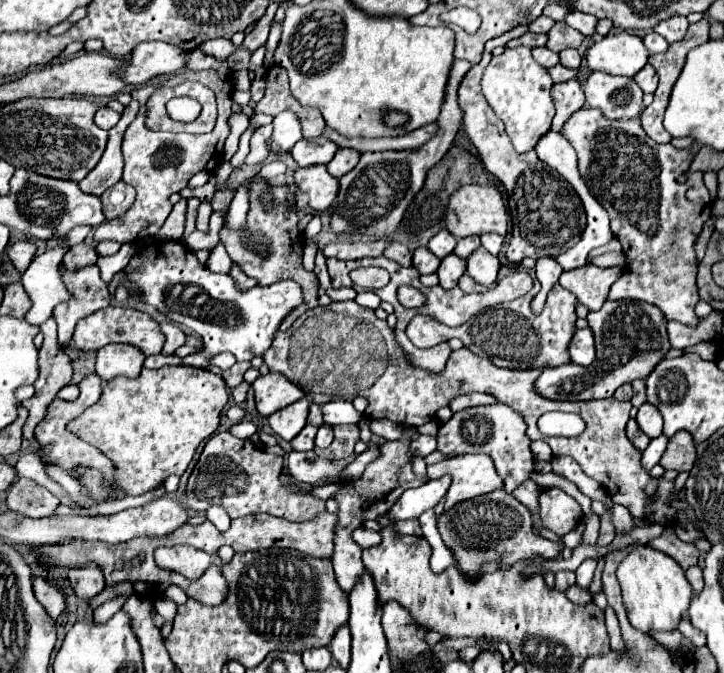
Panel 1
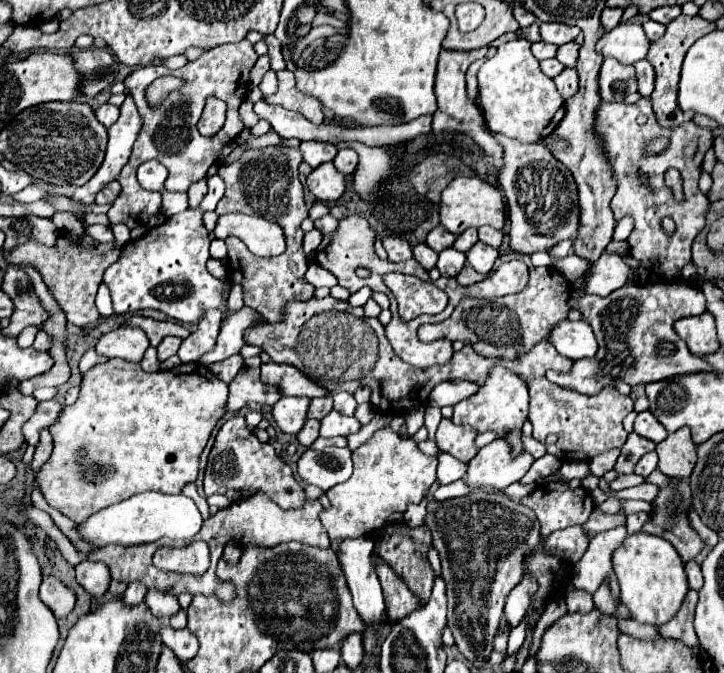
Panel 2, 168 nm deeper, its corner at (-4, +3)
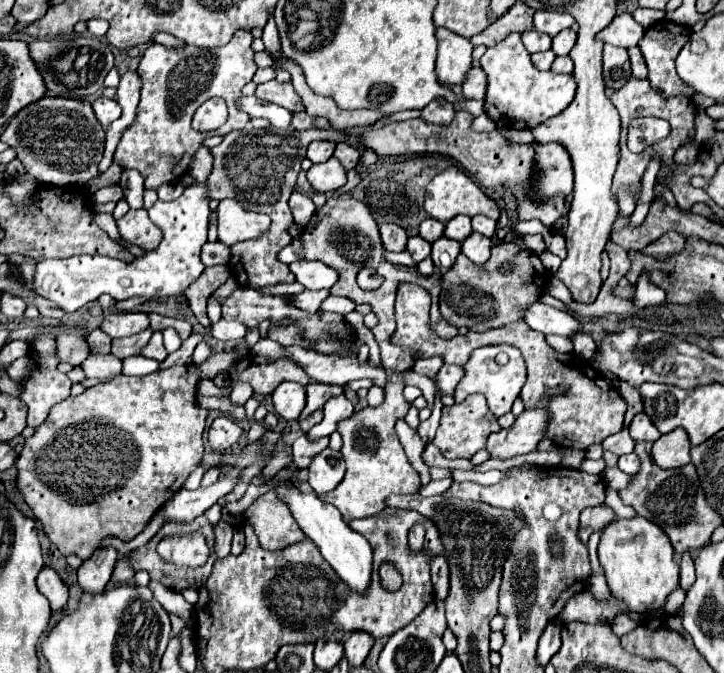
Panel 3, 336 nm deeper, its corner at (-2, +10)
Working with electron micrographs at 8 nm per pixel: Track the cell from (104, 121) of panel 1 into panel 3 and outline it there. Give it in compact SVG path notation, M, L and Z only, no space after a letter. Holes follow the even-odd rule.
M100 96L100 98L92 104L92 108L94 108L96 118L100 120L102 126L108 126L110 122L114 122L114 120L122 114L118 102L116 102L116 100L110 100L110 98L106 98L106 96Z

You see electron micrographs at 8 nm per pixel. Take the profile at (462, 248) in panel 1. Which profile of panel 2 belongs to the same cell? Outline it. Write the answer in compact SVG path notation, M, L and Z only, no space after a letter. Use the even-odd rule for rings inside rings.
M466 229L464 233L460 233L458 237L456 237L456 241L454 241L454 249L458 249L458 251L462 251L462 253L466 253L474 243L478 241L478 233L476 233L476 229Z

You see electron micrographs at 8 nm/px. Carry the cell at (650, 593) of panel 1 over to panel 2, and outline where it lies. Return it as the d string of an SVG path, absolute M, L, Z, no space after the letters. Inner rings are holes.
M644 531L628 535L622 545L614 549L612 567L620 585L620 601L632 611L632 617L638 623L664 625L676 615L688 593L688 581L680 555L658 535Z

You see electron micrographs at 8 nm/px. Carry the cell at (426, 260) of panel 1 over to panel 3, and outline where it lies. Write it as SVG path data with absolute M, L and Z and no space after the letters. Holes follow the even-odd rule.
M420 236L408 238L408 252L412 254L414 262L418 264L418 262L422 262L424 258L430 256L430 244L428 244L424 238L420 238Z

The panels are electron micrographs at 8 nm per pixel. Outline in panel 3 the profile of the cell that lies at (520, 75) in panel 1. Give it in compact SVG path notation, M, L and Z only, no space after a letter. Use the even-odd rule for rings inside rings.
M508 34L500 44L486 50L480 58L482 70L488 76L488 92L484 100L484 110L492 122L504 128L516 130L532 130L546 122L552 116L558 116L572 100L576 92L576 84L572 76L540 72L530 62L530 52L524 48L520 34Z

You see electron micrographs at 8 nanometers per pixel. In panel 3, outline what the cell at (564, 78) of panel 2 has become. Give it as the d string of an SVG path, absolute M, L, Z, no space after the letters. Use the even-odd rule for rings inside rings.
M560 56L552 64L552 72L556 72L556 74L572 74L572 66L574 64L572 64L570 56Z

